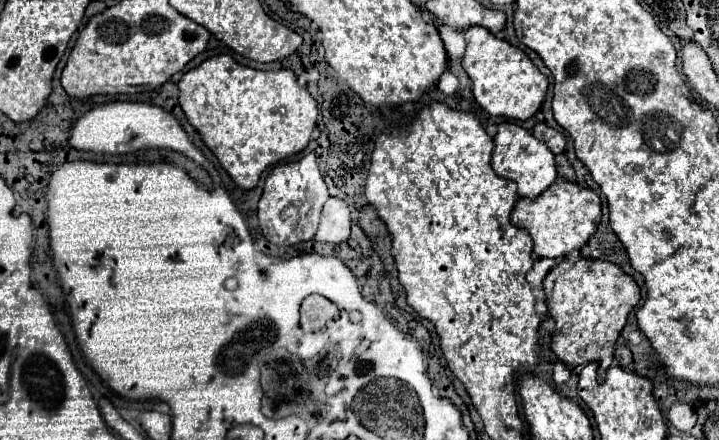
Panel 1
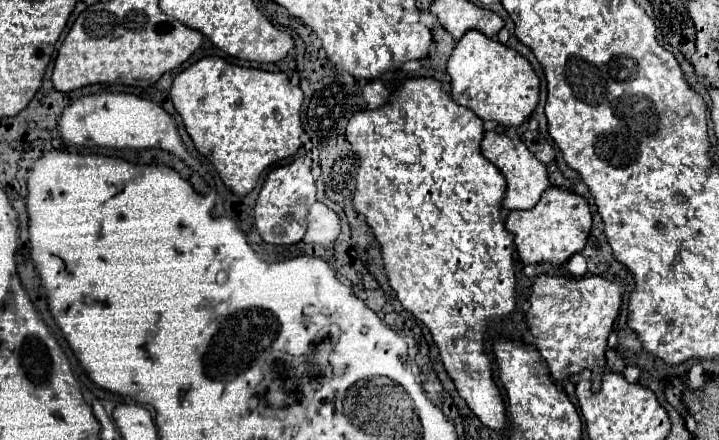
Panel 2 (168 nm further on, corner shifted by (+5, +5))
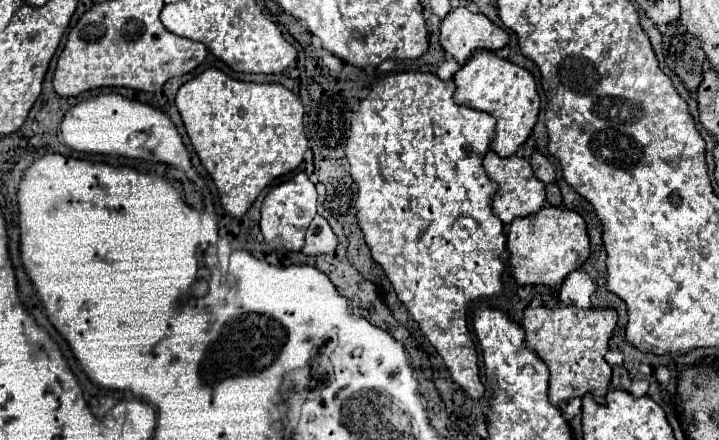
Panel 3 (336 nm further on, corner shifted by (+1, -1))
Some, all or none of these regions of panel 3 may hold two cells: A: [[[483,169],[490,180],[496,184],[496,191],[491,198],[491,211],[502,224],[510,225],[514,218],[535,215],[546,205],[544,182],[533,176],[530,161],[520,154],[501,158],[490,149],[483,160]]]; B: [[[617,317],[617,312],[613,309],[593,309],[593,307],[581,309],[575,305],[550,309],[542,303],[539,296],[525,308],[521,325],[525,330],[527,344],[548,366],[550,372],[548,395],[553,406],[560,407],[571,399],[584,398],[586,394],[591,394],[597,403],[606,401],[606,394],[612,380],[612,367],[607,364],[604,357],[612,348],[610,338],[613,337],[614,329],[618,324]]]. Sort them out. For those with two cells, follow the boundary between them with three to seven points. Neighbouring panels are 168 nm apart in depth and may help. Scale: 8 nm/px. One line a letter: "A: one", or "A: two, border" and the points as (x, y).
A: one
B: one

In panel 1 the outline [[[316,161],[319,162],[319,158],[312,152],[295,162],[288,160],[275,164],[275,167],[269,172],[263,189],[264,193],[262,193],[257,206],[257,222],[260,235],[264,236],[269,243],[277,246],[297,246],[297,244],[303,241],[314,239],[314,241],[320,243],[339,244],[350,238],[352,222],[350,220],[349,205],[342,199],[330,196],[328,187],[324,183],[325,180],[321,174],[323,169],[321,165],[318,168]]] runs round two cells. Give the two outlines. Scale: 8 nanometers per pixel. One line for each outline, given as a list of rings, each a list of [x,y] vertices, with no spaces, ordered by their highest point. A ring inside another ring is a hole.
[[[312,152],[295,162],[288,160],[275,164],[269,172],[264,193],[257,206],[260,235],[269,243],[277,246],[297,246],[303,241],[310,241],[316,235],[322,206],[331,197],[321,174],[323,169],[321,165],[318,168],[316,161],[319,162],[319,158]]]
[[[329,197],[322,206],[314,241],[339,244],[350,238],[352,222],[349,205],[337,197]]]

